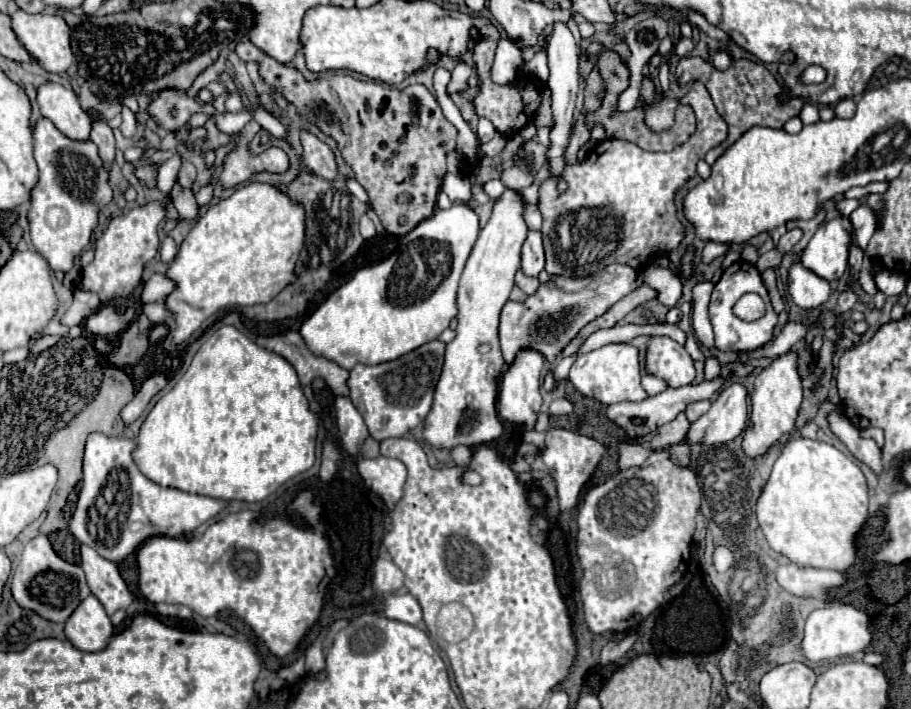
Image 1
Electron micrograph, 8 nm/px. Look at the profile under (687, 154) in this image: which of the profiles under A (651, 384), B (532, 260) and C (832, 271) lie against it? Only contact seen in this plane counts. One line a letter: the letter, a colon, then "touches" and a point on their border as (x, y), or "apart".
A: apart
B: touches (543, 250)
C: apart

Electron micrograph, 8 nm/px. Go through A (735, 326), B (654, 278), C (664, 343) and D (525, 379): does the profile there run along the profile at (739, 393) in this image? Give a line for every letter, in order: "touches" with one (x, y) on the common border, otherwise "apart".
A: apart
B: apart
C: apart
D: apart

